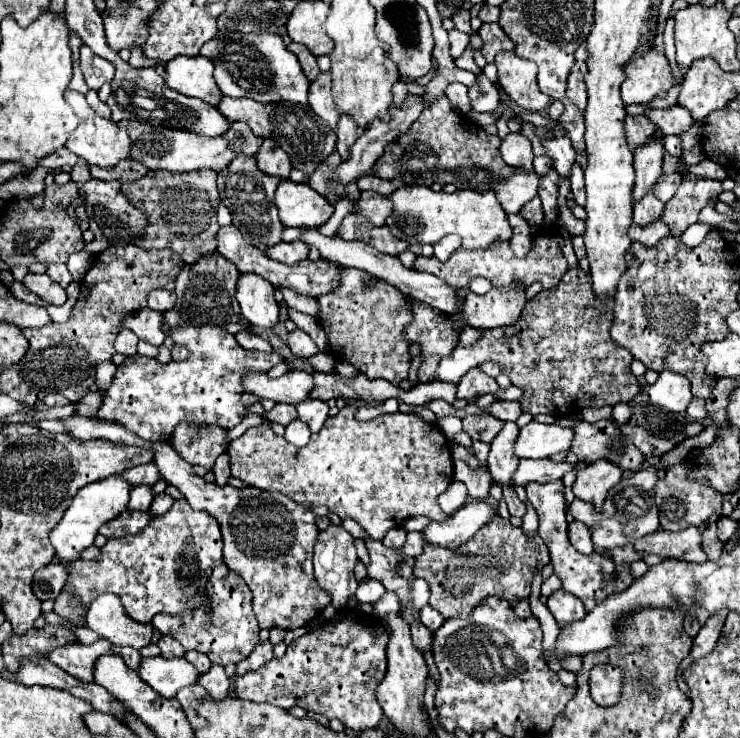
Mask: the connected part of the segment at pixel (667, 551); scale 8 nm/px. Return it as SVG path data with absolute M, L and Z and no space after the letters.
M688 527L678 533L658 529L656 533L650 533L644 539L638 539L634 543L634 547L636 547L636 551L646 551L646 553L662 555L662 557L702 563L708 557L702 551L700 541L702 541L702 535L700 535L700 529L696 529L696 527Z

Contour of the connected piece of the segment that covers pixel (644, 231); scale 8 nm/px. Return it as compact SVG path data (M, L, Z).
M658 219L656 223L652 223L648 227L638 227L636 223L632 223L632 227L628 229L628 237L632 241L638 241L638 243L646 245L646 247L654 247L666 235L668 235L668 227L662 219Z

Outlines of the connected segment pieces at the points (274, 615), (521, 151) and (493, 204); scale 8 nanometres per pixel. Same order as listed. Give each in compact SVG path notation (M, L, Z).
M72 415L64 419L64 425L66 433L82 441L110 439L140 447L152 447L156 451L154 463L158 465L162 477L182 491L192 509L204 509L218 521L224 539L224 563L232 567L234 573L242 575L242 579L250 587L260 629L282 627L290 631L304 627L330 603L330 595L322 587L318 587L312 571L312 547L318 537L316 517L312 509L294 503L282 493L262 491L254 487L216 487L214 483L206 483L204 477L194 473L190 463L184 463L184 459L180 459L180 455L172 451L170 443L150 443L138 439L134 433L122 429L116 423Z
M510 133L510 135L502 141L500 153L502 153L502 159L504 159L508 165L520 167L520 169L526 169L526 171L532 169L534 153L532 153L532 147L530 147L530 139L524 137L522 133Z
M414 185L394 191L390 199L394 203L394 213L388 217L386 225L398 239L404 239L410 245L416 243L434 245L444 235L458 233L462 237L464 249L478 249L478 247L490 247L496 241L510 241L512 237L508 215L502 209L500 201L496 199L494 191L478 193L472 189L462 189L448 195L444 191L436 193L430 187Z

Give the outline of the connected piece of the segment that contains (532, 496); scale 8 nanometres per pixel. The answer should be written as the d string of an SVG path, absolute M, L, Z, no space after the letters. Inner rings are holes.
M562 481L528 483L526 493L528 493L528 501L534 505L534 509L538 513L538 521L540 521L538 535L542 537L542 541L546 543L546 547L550 551L554 573L560 577L564 591L578 595L578 599L582 599L584 607L586 607L586 611L592 611L608 595L620 593L626 587L630 587L634 577L630 573L630 565L616 565L610 555L602 555L602 553L595 551L590 555L582 555L572 547L572 543L568 543L566 499L562 495L562 487L564 487Z

